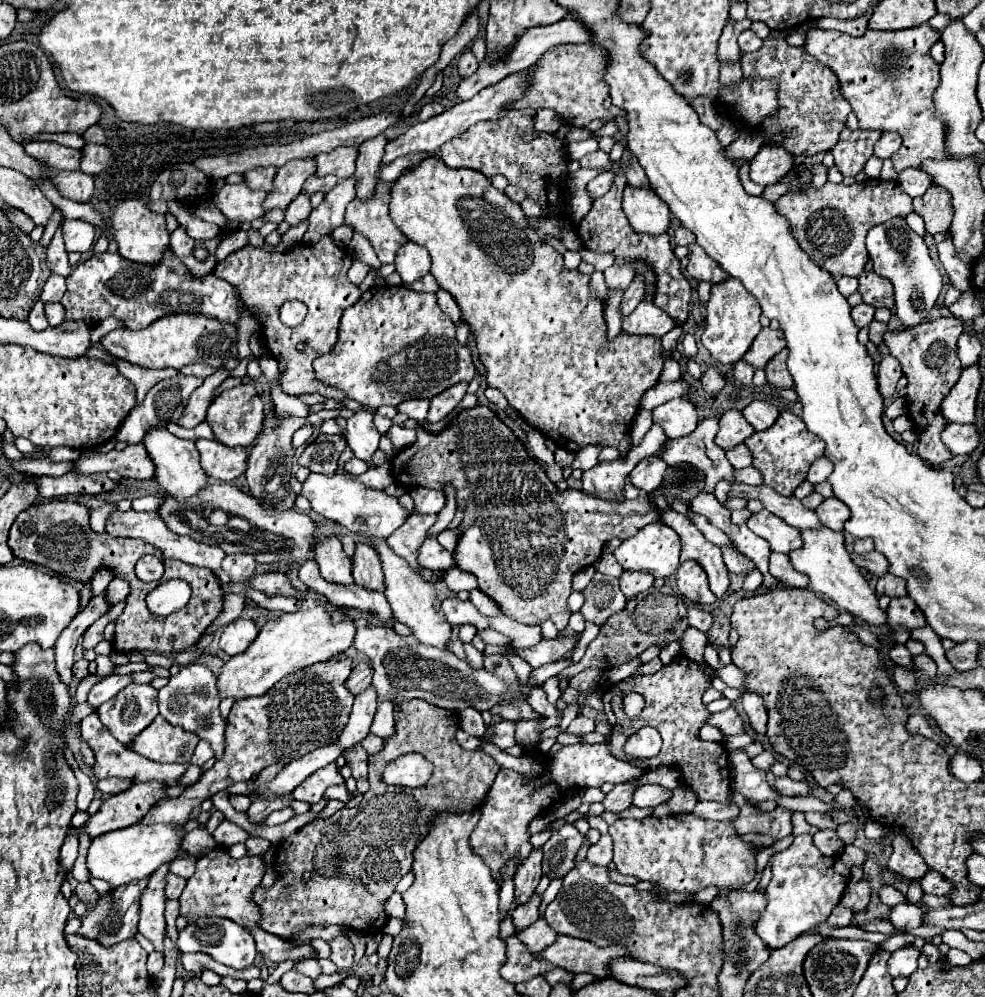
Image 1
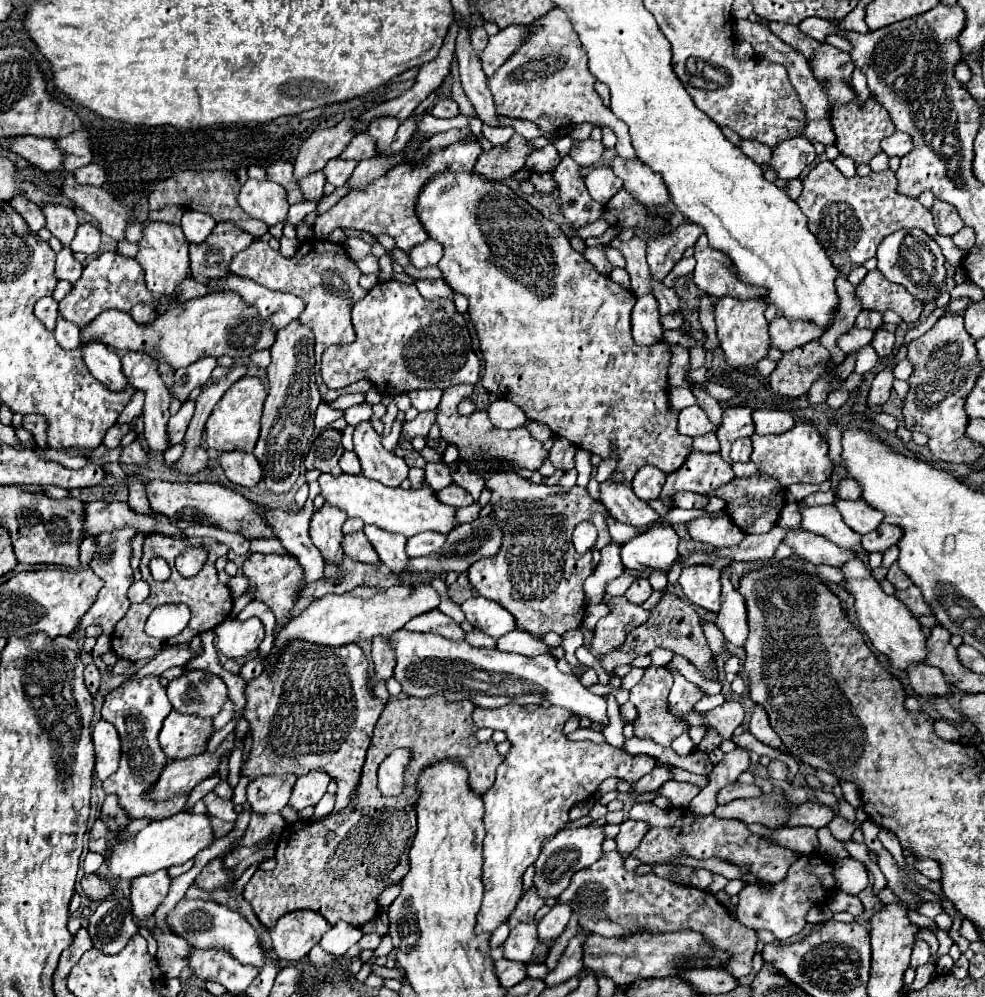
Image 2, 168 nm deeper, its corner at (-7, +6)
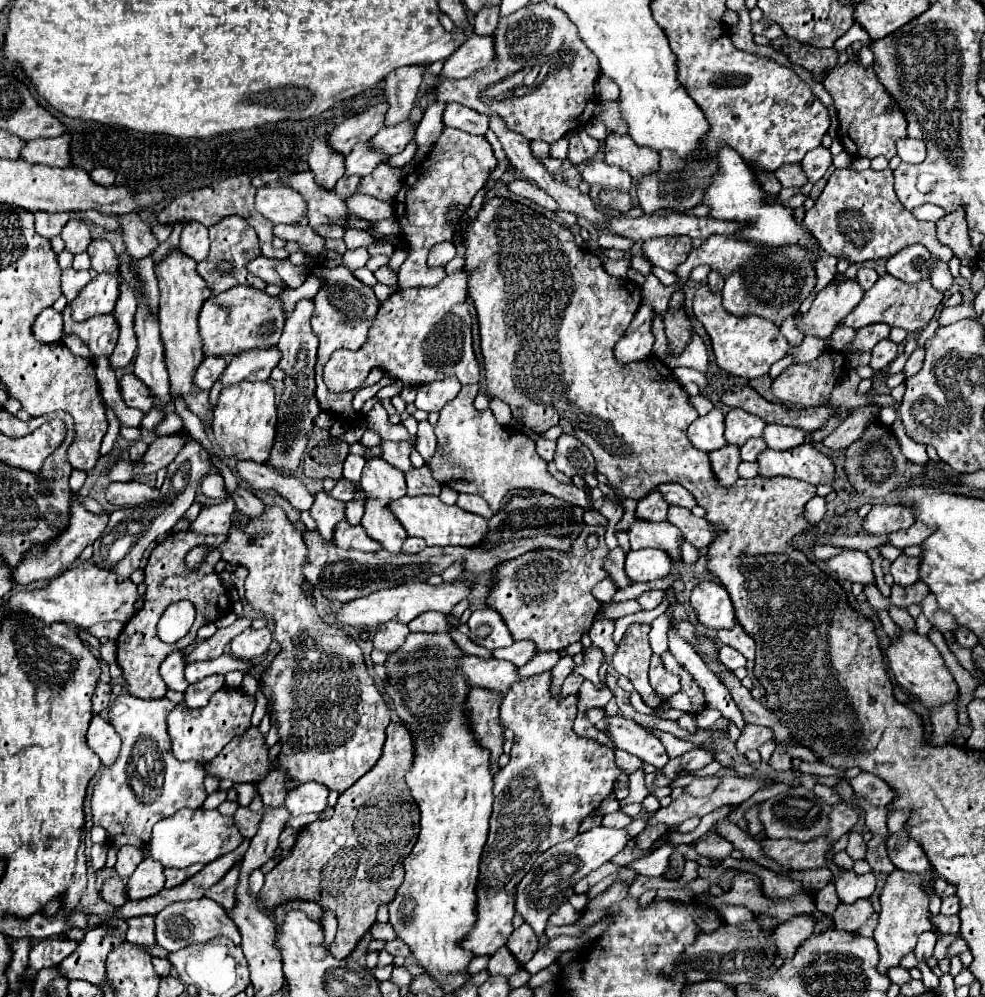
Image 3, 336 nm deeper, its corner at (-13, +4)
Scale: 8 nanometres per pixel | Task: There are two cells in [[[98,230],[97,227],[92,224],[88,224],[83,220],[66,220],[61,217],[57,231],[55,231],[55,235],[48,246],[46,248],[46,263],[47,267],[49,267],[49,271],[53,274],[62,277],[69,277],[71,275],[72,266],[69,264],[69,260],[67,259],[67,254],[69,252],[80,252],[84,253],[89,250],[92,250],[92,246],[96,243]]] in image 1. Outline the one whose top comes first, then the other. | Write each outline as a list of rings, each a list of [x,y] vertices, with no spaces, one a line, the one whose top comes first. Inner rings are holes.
[[[61,217],[57,231],[55,231],[55,235],[53,235],[48,248],[46,248],[46,263],[49,271],[53,274],[69,277],[73,268],[67,259],[68,252],[64,245],[62,226],[65,220]]]
[[[65,220],[62,226],[64,245],[67,252],[84,253],[92,250],[98,230],[83,220]]]

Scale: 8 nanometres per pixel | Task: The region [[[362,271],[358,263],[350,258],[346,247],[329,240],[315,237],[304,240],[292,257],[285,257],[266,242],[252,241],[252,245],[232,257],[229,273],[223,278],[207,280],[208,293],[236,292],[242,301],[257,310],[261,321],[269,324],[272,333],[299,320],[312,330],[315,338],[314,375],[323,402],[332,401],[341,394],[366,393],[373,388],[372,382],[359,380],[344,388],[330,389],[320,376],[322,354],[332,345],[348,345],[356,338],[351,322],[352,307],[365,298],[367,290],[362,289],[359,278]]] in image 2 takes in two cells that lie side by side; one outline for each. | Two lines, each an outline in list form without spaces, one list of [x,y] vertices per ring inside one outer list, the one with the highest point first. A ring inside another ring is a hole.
[[[312,237],[300,243],[300,248],[296,250],[294,256],[284,258],[280,252],[272,250],[268,243],[254,240],[252,245],[232,257],[229,273],[252,279],[269,290],[295,294],[304,300],[305,309],[299,321],[314,334],[314,375],[323,402],[332,401],[341,394],[366,393],[373,388],[372,382],[359,380],[344,390],[330,389],[320,376],[324,350],[332,345],[348,345],[356,338],[351,322],[351,311],[356,302],[363,300],[367,293],[367,290],[362,289],[359,284],[362,271],[358,268],[357,261],[350,258],[346,247],[329,242],[327,239],[318,240]]]
[[[228,273],[223,278],[207,280],[205,289],[208,293],[236,292],[242,301],[257,310],[261,321],[269,324],[272,333],[288,326],[293,320],[299,320],[304,312],[305,303],[295,294],[269,290],[252,279]]]

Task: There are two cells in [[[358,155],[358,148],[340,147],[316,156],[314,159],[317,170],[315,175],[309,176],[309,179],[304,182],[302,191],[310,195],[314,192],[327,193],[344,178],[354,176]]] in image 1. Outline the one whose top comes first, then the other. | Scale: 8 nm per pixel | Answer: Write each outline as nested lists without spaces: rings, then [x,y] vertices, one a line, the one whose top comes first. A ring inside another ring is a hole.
[[[340,147],[335,148],[332,152],[316,156],[314,158],[317,164],[315,175],[334,175],[339,178],[339,181],[350,178],[350,176],[354,176],[358,155],[358,148]]]
[[[312,175],[309,176],[309,179],[304,182],[302,191],[305,191],[310,195],[314,194],[314,192],[327,193],[329,190],[333,189],[338,182],[340,182],[339,178],[334,175]]]

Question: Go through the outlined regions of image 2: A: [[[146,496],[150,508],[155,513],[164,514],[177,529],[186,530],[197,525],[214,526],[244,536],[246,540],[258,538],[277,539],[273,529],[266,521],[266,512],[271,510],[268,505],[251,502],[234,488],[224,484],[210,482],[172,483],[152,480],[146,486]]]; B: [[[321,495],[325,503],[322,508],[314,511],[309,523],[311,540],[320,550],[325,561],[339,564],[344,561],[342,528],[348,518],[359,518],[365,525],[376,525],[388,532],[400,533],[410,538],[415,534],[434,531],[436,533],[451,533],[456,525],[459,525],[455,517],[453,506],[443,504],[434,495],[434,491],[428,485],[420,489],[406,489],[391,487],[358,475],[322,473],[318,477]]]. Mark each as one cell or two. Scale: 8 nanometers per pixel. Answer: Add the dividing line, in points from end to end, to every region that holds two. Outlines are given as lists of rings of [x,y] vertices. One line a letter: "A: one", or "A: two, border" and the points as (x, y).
A: one
B: two, border (325, 503), (341, 509), (349, 517)

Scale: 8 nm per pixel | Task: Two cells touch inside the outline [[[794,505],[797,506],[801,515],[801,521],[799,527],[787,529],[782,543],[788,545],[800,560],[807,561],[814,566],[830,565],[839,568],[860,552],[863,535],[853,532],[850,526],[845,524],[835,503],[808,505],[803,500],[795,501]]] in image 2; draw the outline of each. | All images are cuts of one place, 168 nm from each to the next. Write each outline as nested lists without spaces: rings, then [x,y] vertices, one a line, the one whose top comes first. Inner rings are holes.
[[[803,500],[795,501],[794,505],[801,515],[799,527],[825,536],[837,546],[852,551],[854,555],[860,552],[863,535],[853,532],[850,526],[845,524],[835,503],[808,505]]]
[[[801,527],[787,529],[782,543],[788,545],[800,560],[807,561],[814,566],[830,565],[839,568],[856,556],[852,551],[829,541],[825,536],[813,534]]]

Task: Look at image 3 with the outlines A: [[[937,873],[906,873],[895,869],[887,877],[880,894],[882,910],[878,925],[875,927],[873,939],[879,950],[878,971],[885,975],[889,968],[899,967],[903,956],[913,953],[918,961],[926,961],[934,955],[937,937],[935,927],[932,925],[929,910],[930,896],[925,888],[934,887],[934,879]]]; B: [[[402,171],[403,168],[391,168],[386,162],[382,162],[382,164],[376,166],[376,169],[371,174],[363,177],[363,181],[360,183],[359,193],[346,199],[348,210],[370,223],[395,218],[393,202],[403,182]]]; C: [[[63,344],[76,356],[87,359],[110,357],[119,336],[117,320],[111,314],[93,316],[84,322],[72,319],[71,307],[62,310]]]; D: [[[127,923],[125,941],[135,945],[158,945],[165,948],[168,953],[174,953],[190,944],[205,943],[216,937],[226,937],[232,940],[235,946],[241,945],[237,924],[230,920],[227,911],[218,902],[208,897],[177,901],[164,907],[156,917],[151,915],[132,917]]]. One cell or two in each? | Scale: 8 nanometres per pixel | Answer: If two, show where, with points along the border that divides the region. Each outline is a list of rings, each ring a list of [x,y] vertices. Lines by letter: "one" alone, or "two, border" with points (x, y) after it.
A: two, border (934, 931), (932, 929), (924, 931), (917, 938), (912, 950), (913, 952)
B: two, border (359, 193), (363, 192), (378, 199), (393, 201)
C: two, border (63, 337), (69, 334), (76, 334), (86, 344), (93, 358)
D: two, border (155, 917), (153, 934), (156, 944)

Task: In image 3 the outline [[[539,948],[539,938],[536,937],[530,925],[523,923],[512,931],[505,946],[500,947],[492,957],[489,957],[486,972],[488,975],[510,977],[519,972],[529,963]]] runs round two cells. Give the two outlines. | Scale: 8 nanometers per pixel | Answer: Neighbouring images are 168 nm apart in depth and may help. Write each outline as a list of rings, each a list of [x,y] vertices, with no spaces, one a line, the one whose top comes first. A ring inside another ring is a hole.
[[[523,923],[512,931],[512,935],[505,944],[510,954],[518,961],[519,967],[529,963],[539,948],[539,938],[536,937],[530,925]]]
[[[506,946],[500,947],[492,957],[489,957],[488,965],[486,965],[488,975],[499,975],[510,977],[519,972],[518,961],[510,954],[510,950]]]

